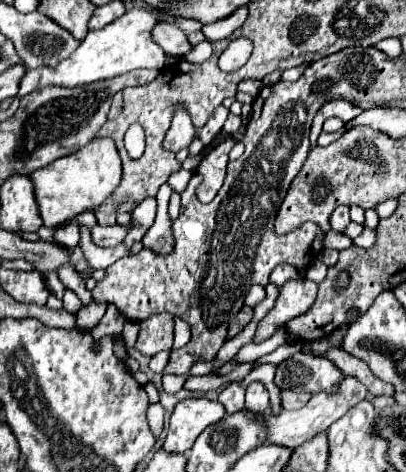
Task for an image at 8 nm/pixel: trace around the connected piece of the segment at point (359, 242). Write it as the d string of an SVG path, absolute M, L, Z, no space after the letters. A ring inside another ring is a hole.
M366 227L363 229L362 233L353 239L353 244L362 247L362 248L371 248L376 239L376 230L367 229Z

